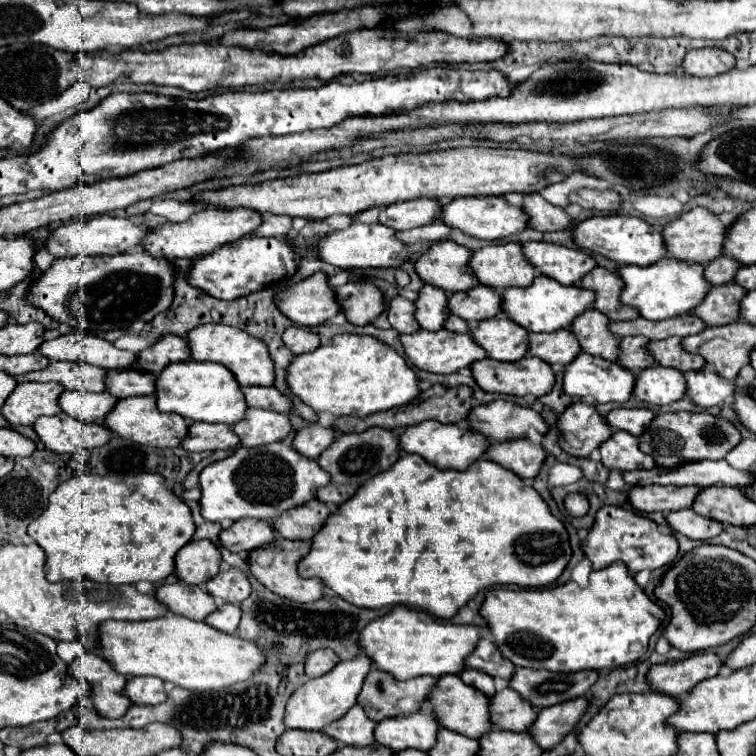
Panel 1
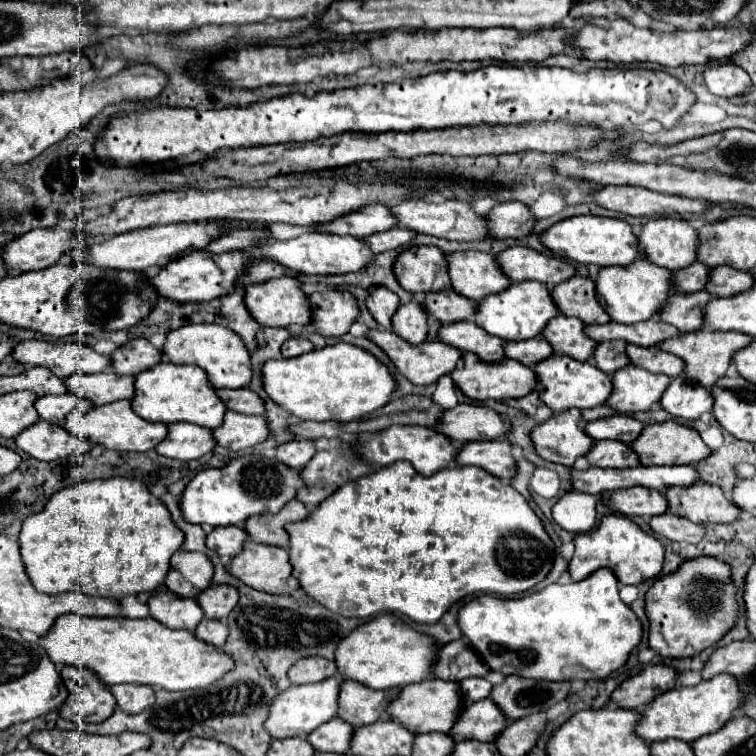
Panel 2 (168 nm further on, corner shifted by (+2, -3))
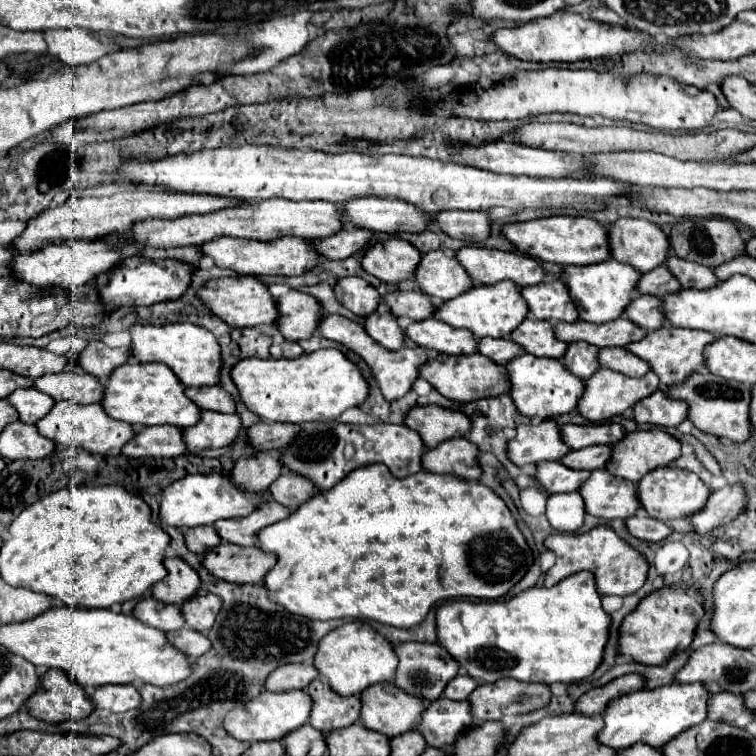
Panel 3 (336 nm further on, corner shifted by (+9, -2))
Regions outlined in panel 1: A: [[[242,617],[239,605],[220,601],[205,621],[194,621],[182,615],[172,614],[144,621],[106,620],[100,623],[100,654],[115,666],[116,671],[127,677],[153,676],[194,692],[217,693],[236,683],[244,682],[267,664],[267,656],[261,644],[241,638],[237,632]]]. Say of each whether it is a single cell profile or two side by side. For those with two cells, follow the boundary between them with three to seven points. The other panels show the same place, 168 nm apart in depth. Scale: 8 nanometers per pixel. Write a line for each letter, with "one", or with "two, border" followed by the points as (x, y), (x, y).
A: two, border (204, 622), (225, 632), (237, 633)

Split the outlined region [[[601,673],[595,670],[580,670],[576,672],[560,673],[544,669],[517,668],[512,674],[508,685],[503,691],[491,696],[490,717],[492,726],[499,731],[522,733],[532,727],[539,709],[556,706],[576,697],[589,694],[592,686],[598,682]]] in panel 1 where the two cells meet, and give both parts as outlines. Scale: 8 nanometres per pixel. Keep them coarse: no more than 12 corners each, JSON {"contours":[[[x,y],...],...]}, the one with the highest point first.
{"contours":[[[517,668],[508,685],[545,709],[589,694],[601,673]],[[507,686],[491,696],[496,730],[522,733],[539,709]]]}

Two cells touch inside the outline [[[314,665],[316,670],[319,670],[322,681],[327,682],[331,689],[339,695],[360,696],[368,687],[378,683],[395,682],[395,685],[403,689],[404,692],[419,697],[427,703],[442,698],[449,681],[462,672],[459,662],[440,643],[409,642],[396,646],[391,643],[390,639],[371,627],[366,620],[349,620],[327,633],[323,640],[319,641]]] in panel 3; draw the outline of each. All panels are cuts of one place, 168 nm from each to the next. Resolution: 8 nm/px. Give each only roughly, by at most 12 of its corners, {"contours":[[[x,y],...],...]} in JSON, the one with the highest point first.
{"contours":[[[366,620],[319,641],[320,678],[339,695],[394,682],[396,645]],[[401,643],[395,685],[427,703],[462,672],[440,643]]]}

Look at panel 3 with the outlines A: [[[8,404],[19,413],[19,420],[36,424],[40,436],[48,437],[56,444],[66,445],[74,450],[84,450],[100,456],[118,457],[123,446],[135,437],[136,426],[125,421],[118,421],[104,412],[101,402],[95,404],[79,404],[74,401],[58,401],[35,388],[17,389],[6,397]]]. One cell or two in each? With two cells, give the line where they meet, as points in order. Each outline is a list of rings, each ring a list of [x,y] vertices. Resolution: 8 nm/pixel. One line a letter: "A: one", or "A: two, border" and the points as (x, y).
A: two, border (56, 402), (46, 413), (36, 423)

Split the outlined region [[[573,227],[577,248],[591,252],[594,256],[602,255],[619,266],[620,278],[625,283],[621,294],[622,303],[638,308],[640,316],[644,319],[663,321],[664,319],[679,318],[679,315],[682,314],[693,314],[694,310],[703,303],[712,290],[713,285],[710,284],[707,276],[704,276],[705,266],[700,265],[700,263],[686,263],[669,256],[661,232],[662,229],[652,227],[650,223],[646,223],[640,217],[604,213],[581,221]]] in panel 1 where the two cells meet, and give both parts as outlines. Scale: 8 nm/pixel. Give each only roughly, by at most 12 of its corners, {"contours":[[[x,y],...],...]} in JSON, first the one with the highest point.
{"contours":[[[604,213],[573,227],[577,248],[618,266],[669,254],[640,217]],[[667,255],[619,266],[621,300],[652,321],[679,318],[712,290],[705,266]]]}

